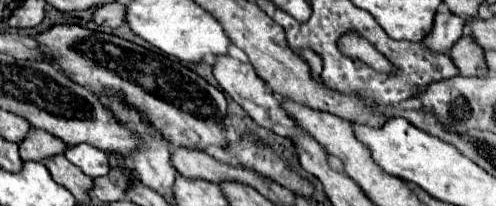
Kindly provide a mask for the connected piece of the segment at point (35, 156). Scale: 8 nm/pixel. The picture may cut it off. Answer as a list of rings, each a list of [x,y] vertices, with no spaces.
[[[44,130],[28,132],[28,138],[20,142],[20,158],[24,162],[42,162],[44,158],[52,158],[64,152],[66,152],[66,144]]]

